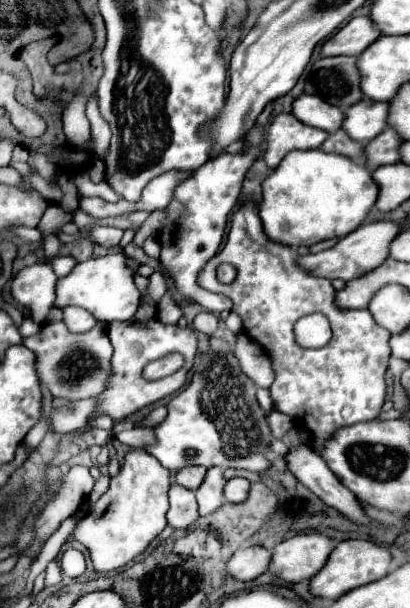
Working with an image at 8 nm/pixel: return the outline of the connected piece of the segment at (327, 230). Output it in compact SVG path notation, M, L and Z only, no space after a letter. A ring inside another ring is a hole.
M321 148L315 150L293 150L289 152L277 170L263 182L263 200L259 204L259 216L263 220L265 232L275 242L285 242L287 246L311 246L327 238L341 238L347 236L353 228L361 226L369 214L369 210L375 206L379 194L379 186L371 178L371 172L359 164L353 162L341 154L323 152Z

